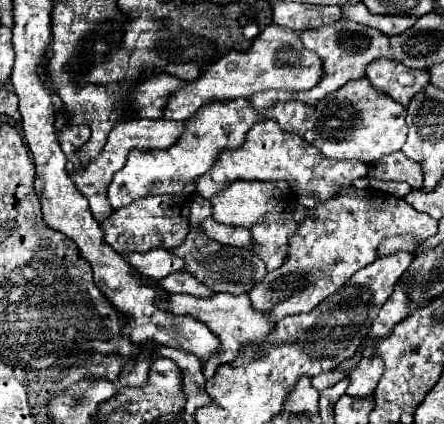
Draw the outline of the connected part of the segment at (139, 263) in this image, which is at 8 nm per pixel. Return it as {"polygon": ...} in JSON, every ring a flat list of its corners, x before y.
{"polygon":[[149,249,149,253,131,253,127,257,129,265,133,265,135,273,153,281,167,277,169,273,183,271,183,259,175,257,167,249]]}

